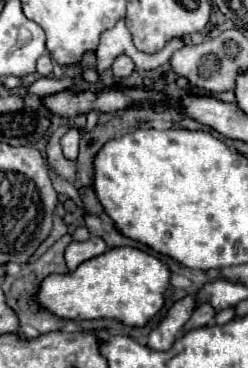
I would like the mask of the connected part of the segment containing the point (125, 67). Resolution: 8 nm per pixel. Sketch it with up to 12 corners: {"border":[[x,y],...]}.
{"border":[[127,55],[113,61],[113,73],[117,77],[129,75],[135,65]]}

